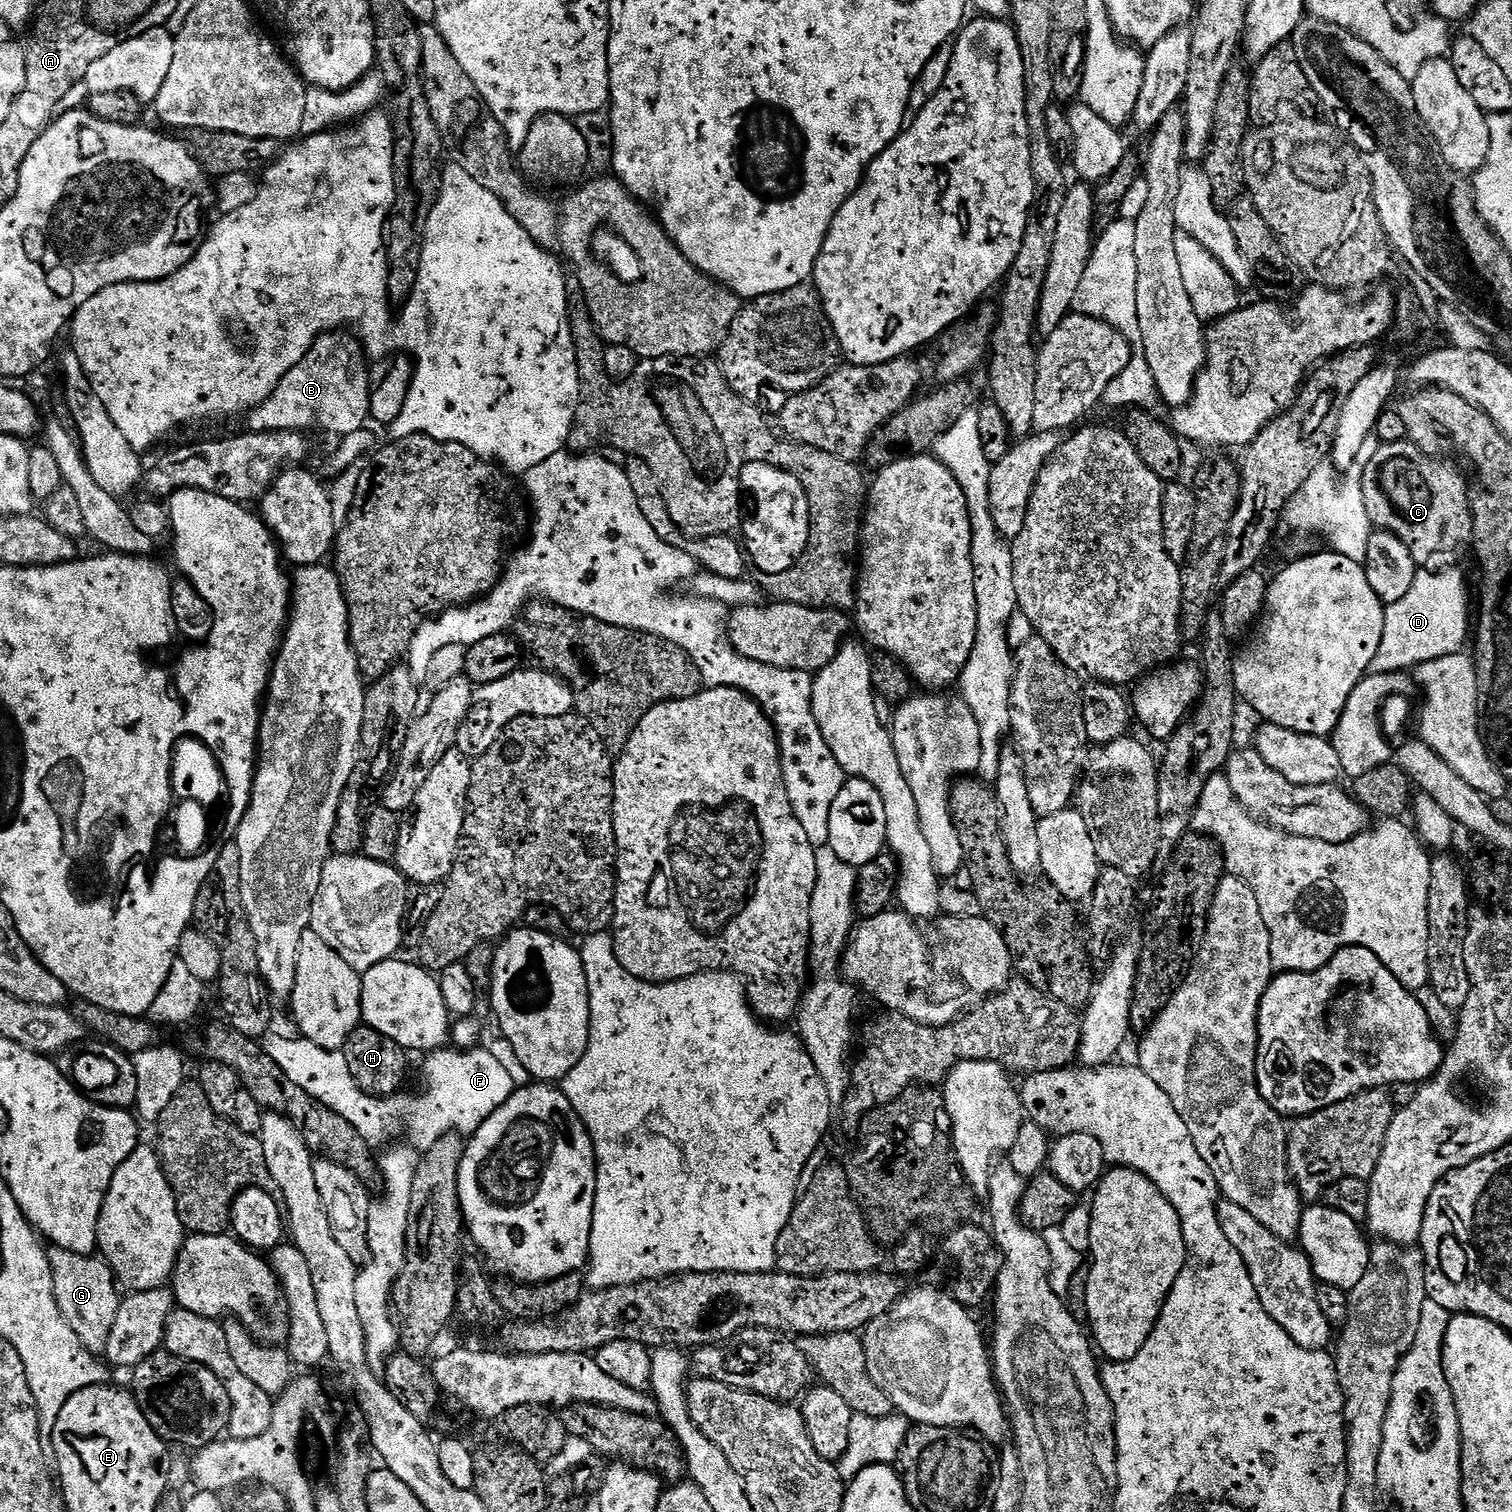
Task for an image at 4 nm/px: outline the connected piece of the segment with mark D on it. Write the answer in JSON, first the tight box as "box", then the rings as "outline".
{"box":[1366,566,1470,676],"outline":[[[1449,566],[1443,569],[1440,569],[1436,572],[1434,571],[1426,571],[1424,569],[1417,569],[1414,583],[1410,588],[1409,593],[1405,595],[1405,597],[1400,598],[1398,602],[1394,602],[1385,607],[1384,612],[1384,620],[1383,620],[1383,632],[1382,632],[1382,640],[1379,642],[1378,651],[1374,654],[1373,661],[1367,666],[1366,674],[1369,676],[1373,676],[1374,674],[1382,674],[1382,673],[1392,673],[1398,671],[1407,671],[1415,669],[1416,666],[1420,664],[1425,664],[1427,661],[1432,661],[1434,658],[1440,657],[1448,657],[1452,656],[1455,653],[1461,652],[1465,649],[1465,642],[1468,638],[1470,638],[1470,618],[1468,620],[1468,594],[1466,592],[1466,582],[1464,580],[1464,574],[1459,569],[1458,566]]]}

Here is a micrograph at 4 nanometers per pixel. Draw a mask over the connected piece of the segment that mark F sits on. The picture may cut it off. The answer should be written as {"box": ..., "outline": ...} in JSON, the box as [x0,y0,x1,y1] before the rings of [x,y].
{"box":[263,1034,518,1150],"outline":[[[269,1034],[263,1037],[264,1052],[278,1062],[282,1074],[286,1074],[294,1086],[302,1086],[306,1094],[334,1110],[334,1114],[342,1114],[342,1118],[346,1118],[346,1122],[350,1122],[350,1126],[354,1126],[354,1130],[358,1130],[370,1145],[380,1146],[391,1141],[391,1136],[403,1128],[408,1131],[407,1139],[420,1150],[434,1146],[434,1142],[448,1132],[477,1132],[482,1122],[490,1118],[498,1106],[505,1104],[518,1087],[517,1081],[512,1081],[507,1066],[494,1053],[487,1052],[484,1046],[477,1046],[431,1053],[424,1064],[424,1089],[417,1096],[371,1096],[361,1090],[358,1082],[354,1082],[343,1051],[331,1052],[314,1046],[314,1042],[293,1036]]]}

